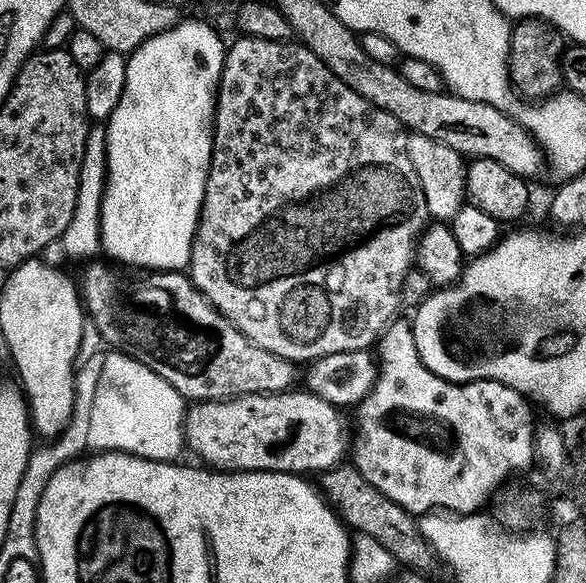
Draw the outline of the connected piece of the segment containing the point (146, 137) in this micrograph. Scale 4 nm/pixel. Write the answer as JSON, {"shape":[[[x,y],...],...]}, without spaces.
{"shape":[[[180,20],[171,29],[153,35],[141,47],[134,49],[127,57],[125,91],[121,93],[121,103],[107,118],[107,178],[103,201],[100,204],[100,241],[102,252],[112,262],[120,266],[132,265],[135,271],[183,271],[191,264],[191,242],[195,239],[195,229],[199,225],[199,213],[203,209],[203,196],[207,186],[207,172],[211,166],[211,135],[215,119],[215,99],[219,92],[219,77],[223,74],[225,41],[211,25],[203,21]]]}

